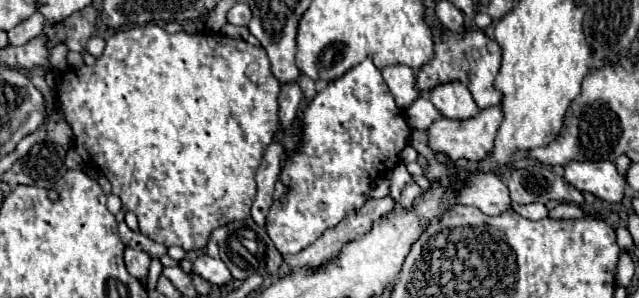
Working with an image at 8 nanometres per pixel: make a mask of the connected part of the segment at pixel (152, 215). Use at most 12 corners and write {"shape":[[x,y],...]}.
{"shape":[[116,31],[58,101],[140,233],[250,217],[280,83],[242,39]]}

